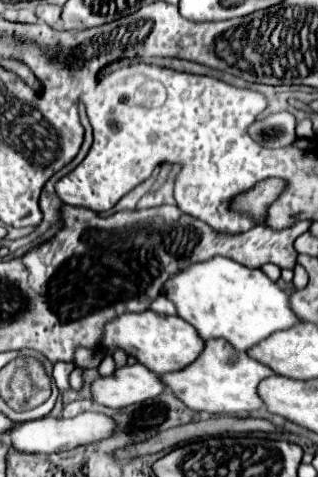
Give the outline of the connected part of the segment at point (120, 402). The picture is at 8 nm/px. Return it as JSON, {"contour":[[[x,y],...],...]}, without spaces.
{"contour":[[[145,365],[119,367],[111,377],[99,377],[91,383],[91,399],[111,409],[123,409],[163,393],[161,379]]]}

